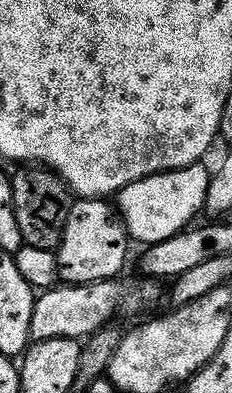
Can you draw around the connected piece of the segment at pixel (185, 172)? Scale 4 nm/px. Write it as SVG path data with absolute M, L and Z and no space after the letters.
M198 161L188 166L182 166L180 170L162 170L159 174L150 174L144 178L133 180L118 190L117 209L119 217L123 219L123 227L127 229L128 235L134 241L136 238L137 241L143 242L142 244L150 244L165 240L169 236L173 236L178 230L184 229L194 219L191 217L203 210L205 192L211 179L209 170L206 170L203 165L202 161Z

